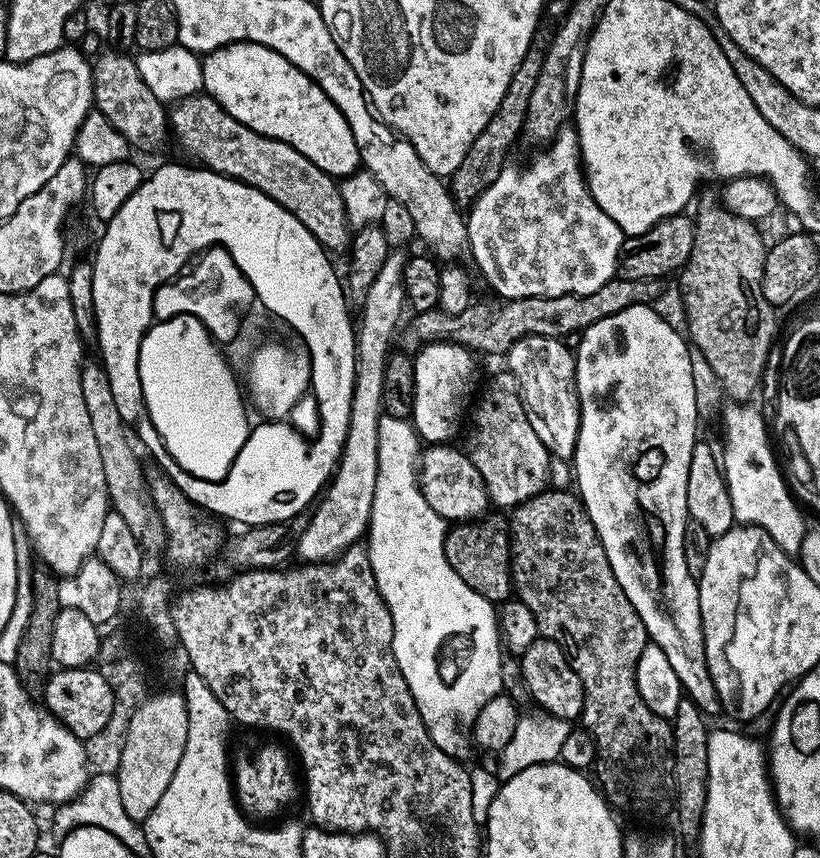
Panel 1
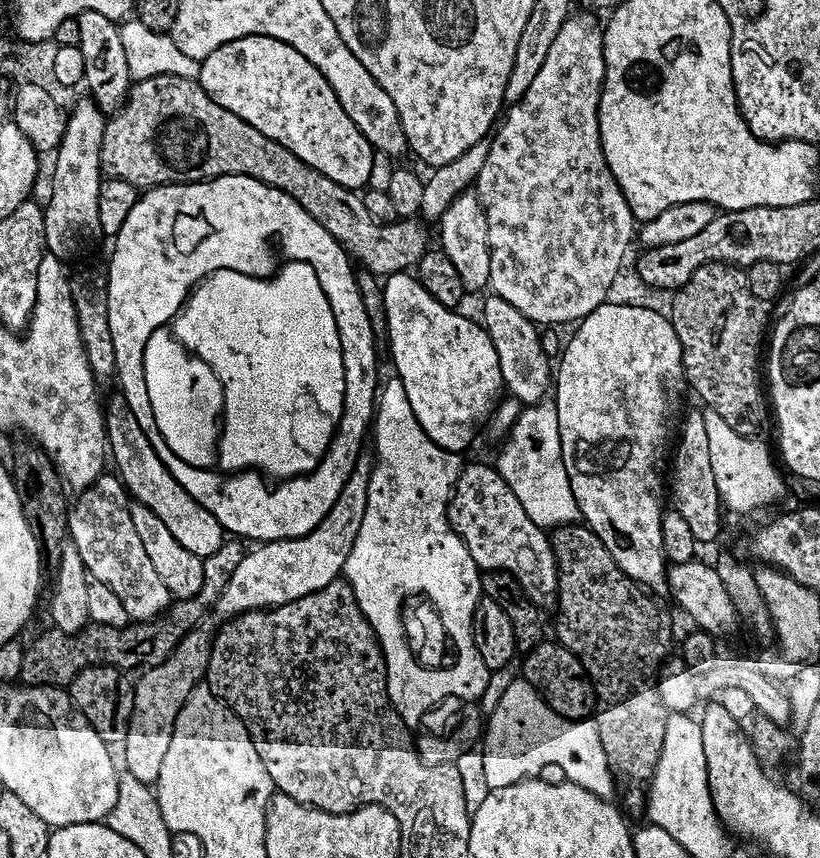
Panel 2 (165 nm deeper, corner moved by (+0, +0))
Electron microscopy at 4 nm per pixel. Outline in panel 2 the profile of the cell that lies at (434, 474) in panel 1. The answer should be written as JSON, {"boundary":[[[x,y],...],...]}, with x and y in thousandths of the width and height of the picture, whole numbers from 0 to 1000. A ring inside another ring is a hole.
{"boundary":[[[567,540],[546,585],[546,608],[573,641],[579,661],[590,667],[621,667],[649,703],[672,710],[678,703],[678,652],[670,621],[649,607],[637,586],[598,540]]]}

